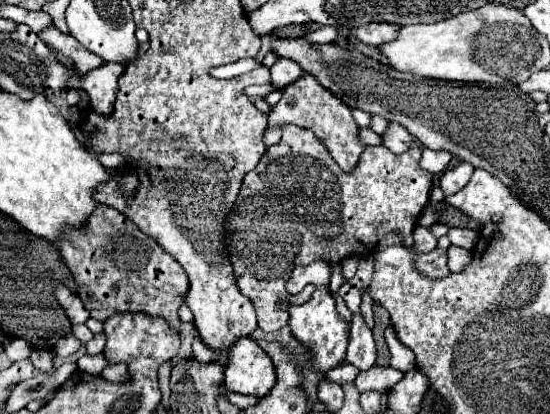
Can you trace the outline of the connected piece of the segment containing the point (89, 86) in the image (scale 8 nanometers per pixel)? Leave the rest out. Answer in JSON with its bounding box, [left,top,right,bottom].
[77,61,130,114]

